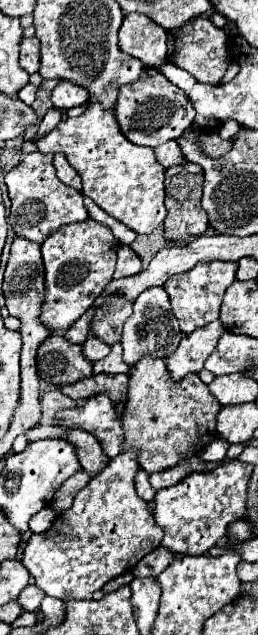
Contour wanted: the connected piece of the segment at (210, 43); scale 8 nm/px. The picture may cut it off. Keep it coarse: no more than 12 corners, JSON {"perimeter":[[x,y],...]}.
{"perimeter":[[210,18],[168,32],[168,62],[198,82],[224,76],[228,36]]}

